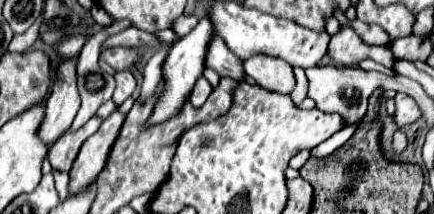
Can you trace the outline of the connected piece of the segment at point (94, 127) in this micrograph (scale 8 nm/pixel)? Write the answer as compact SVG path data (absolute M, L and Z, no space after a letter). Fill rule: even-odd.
M92 117L86 125L82 125L78 131L66 131L48 151L48 161L52 163L54 169L62 169L62 171L70 171L82 143L98 131L98 127L102 125L102 117Z

